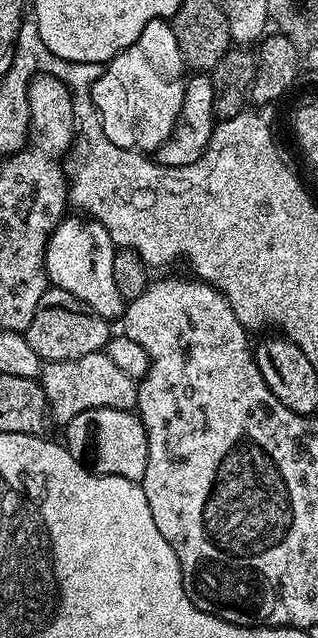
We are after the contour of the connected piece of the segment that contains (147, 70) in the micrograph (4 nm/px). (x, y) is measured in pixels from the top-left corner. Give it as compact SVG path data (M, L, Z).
M150 21L138 41L119 51L101 71L92 91L90 87L90 98L106 137L127 151L154 153L172 137L184 110L186 64L171 22Z

